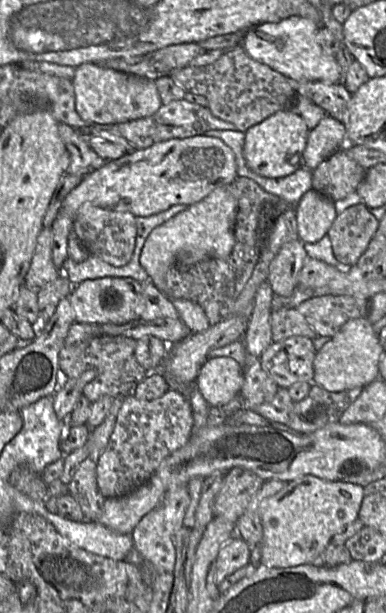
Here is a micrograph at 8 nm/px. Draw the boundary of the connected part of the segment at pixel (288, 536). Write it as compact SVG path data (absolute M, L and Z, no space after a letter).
M304 475L288 482L261 506L260 564L288 568L311 563L324 551L335 534L358 519L363 494L364 487L361 485L326 481L314 475Z

